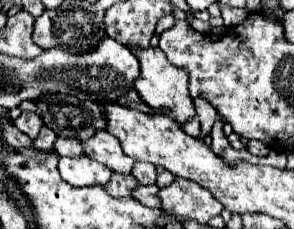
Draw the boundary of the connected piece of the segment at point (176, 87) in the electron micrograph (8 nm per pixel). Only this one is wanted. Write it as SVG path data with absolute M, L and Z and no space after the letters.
M131 48L131 50L135 52L135 56L139 58L139 64L141 64L141 76L135 80L135 90L139 92L141 100L155 112L163 112L179 124L191 120L195 116L195 106L193 106L193 98L187 88L187 82L189 82L187 72L169 64L165 54L159 48L147 48L147 50Z

